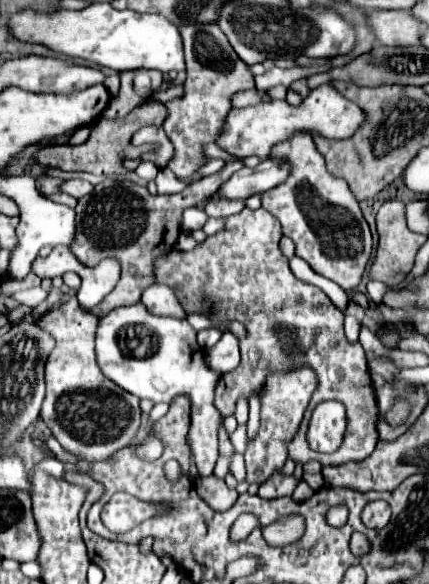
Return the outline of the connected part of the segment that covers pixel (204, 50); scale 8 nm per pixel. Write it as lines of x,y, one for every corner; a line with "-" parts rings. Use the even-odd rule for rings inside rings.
214,22
186,24
178,28
184,40
186,56
186,82
184,96
166,102
166,120
162,124
166,136
174,144
174,156
168,168
180,180
190,180
208,162
204,144
216,142
226,124
226,114
232,110
232,96
242,90
254,88
254,76
250,66
244,64
232,50
228,38

